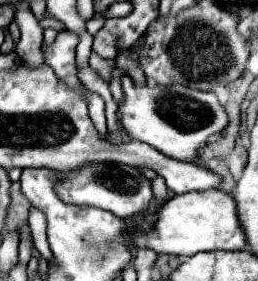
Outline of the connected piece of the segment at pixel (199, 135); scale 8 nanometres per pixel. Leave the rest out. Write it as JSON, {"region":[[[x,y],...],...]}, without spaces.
{"region":[[[127,75],[121,78],[125,103],[119,107],[119,121],[131,139],[143,141],[167,157],[179,161],[197,161],[197,151],[205,147],[211,135],[227,127],[227,113],[215,93],[197,91],[183,85],[173,87],[133,87]]]}

